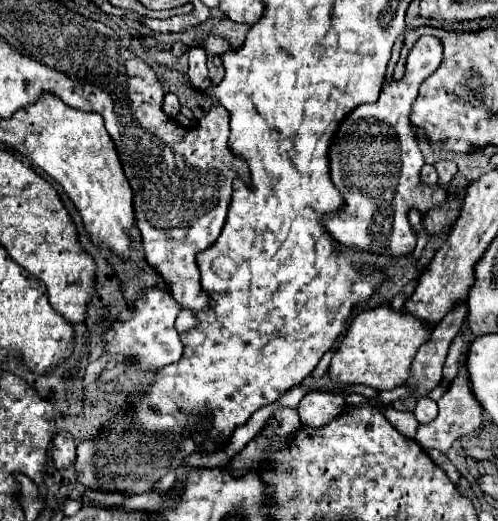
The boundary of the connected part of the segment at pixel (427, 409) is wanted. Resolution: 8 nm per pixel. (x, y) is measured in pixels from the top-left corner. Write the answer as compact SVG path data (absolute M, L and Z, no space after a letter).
M422 398L422 400L416 404L414 416L416 416L418 424L428 424L428 422L432 422L432 420L438 416L438 406L436 406L436 402L430 400L430 398Z

